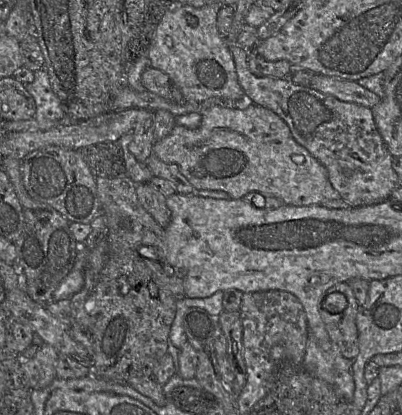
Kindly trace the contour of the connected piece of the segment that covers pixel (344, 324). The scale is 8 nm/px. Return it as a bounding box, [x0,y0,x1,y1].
[320,282,360,361]

